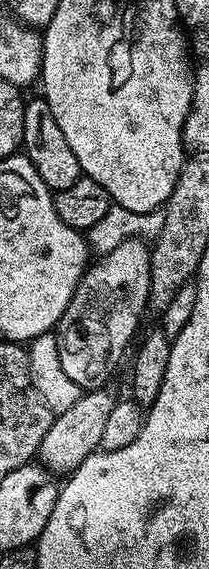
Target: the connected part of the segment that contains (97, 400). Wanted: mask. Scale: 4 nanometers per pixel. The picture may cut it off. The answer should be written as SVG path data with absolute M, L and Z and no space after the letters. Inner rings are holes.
M107 390L83 391L79 399L73 401L73 405L69 405L69 409L58 412L52 418L49 433L45 433L45 437L41 440L37 456L38 462L48 471L59 477L66 477L79 468L85 457L100 450L104 426L117 400L117 395Z

